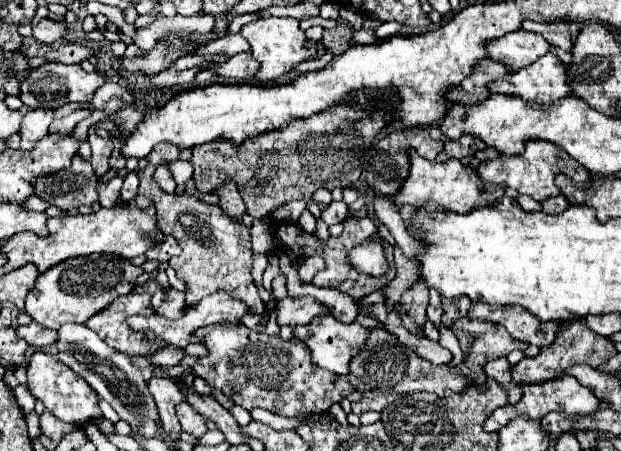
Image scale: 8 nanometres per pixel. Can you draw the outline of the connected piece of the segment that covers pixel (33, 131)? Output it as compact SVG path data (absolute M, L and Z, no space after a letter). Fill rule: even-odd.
M31 109L25 113L21 127L19 127L21 149L25 151L33 149L33 145L41 141L41 137L47 135L47 125L51 121L51 115L53 115L51 109Z

